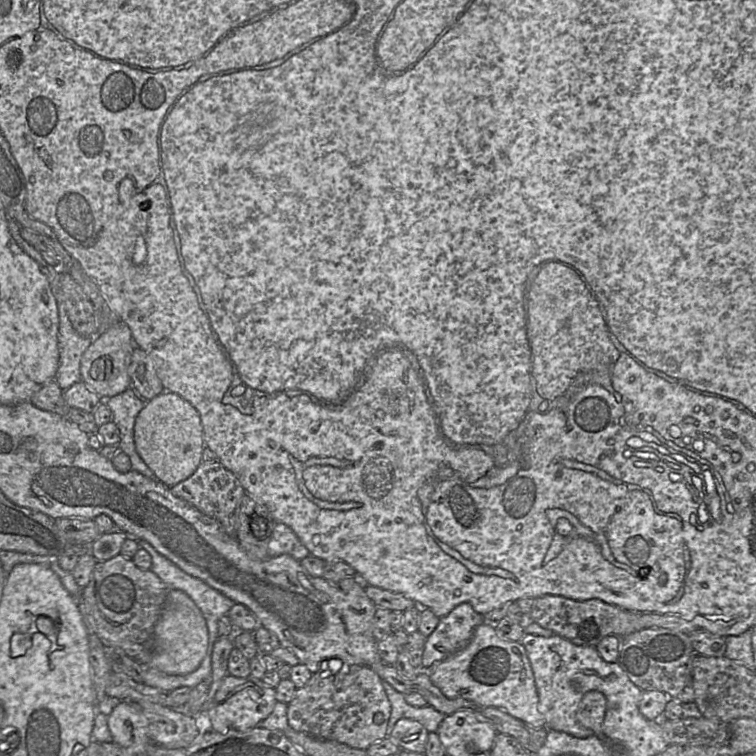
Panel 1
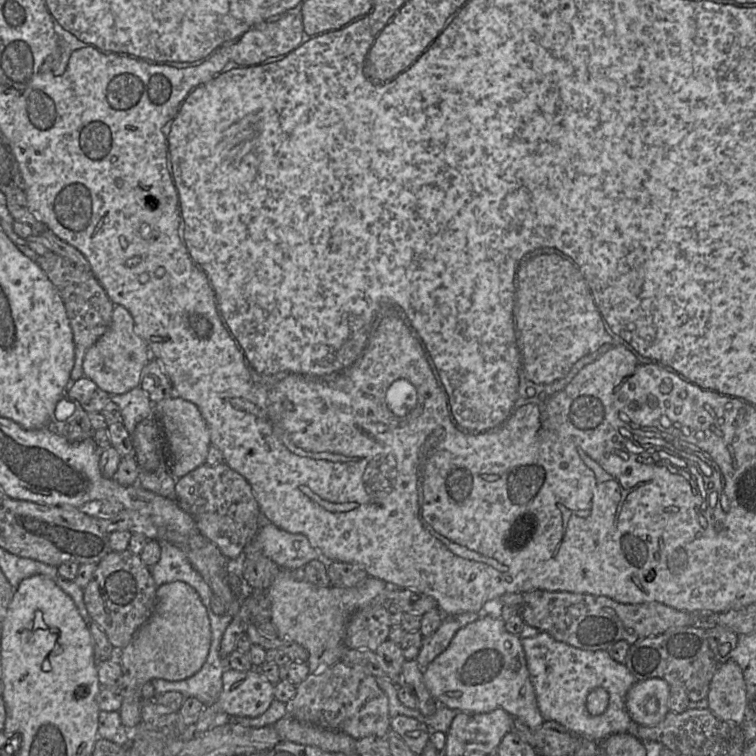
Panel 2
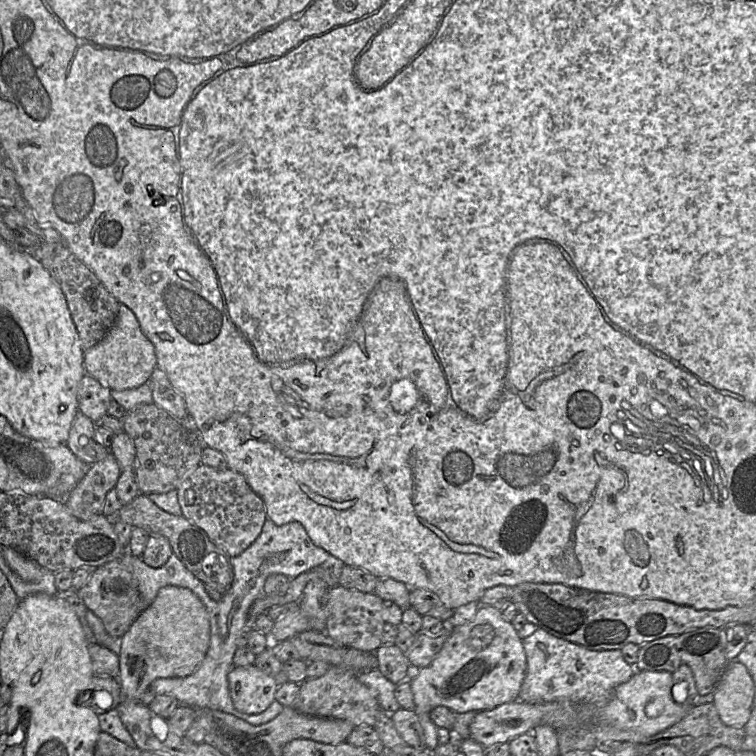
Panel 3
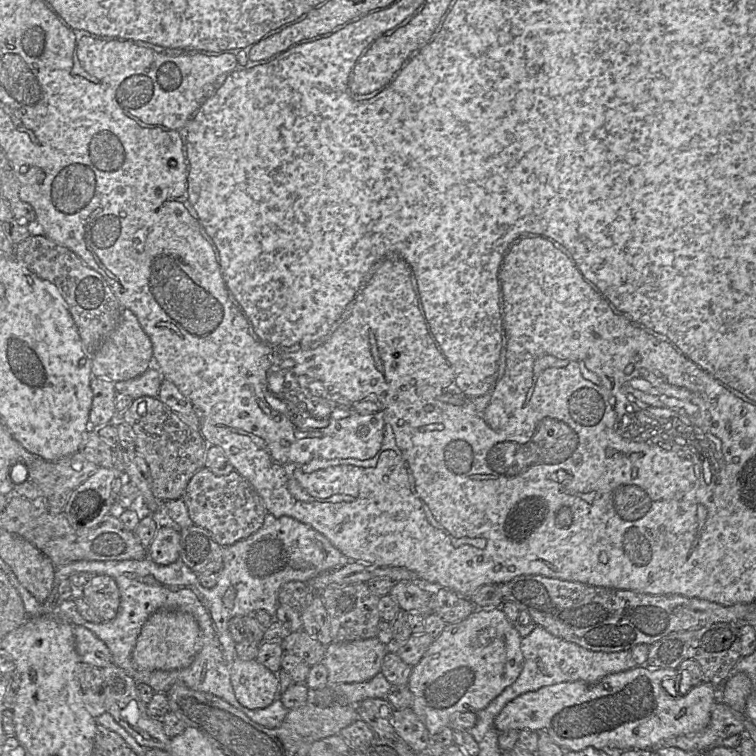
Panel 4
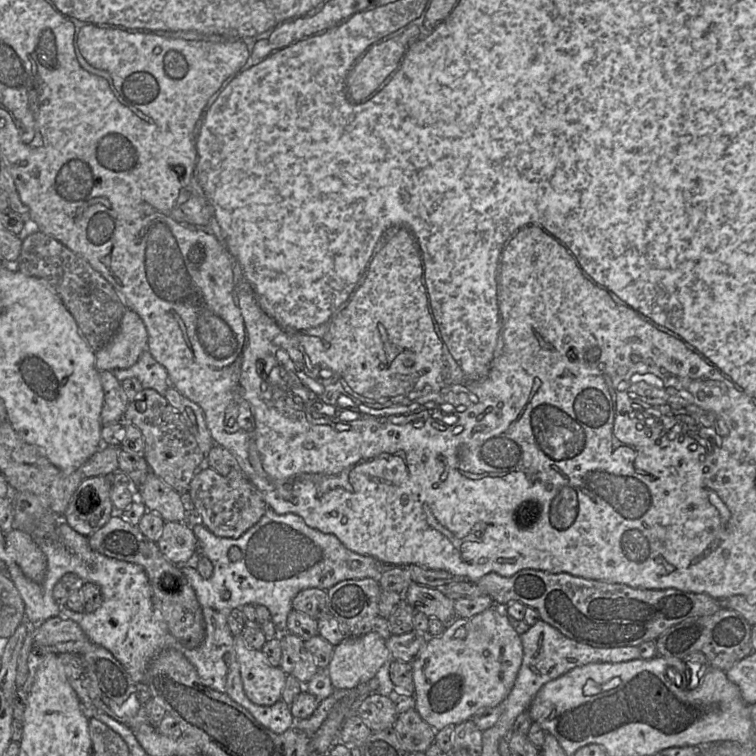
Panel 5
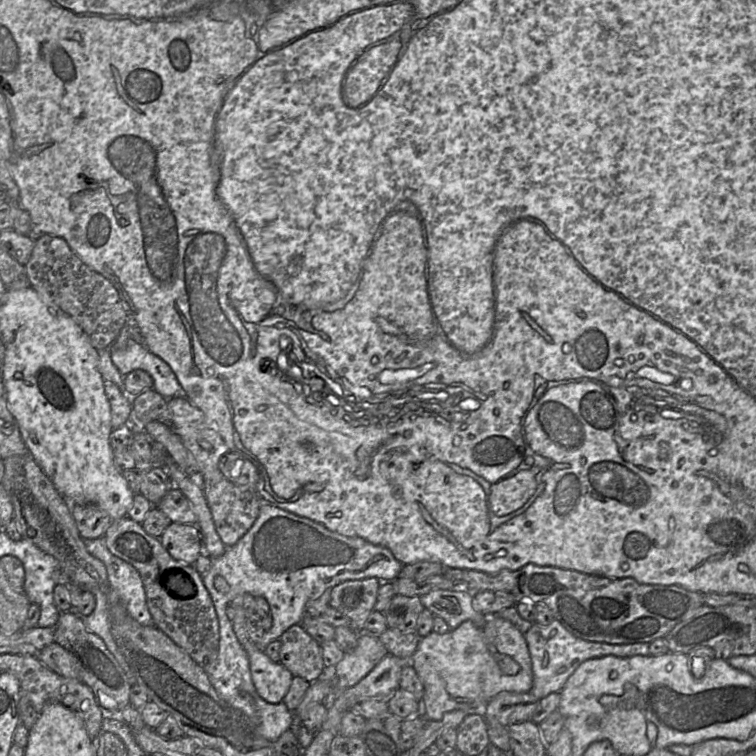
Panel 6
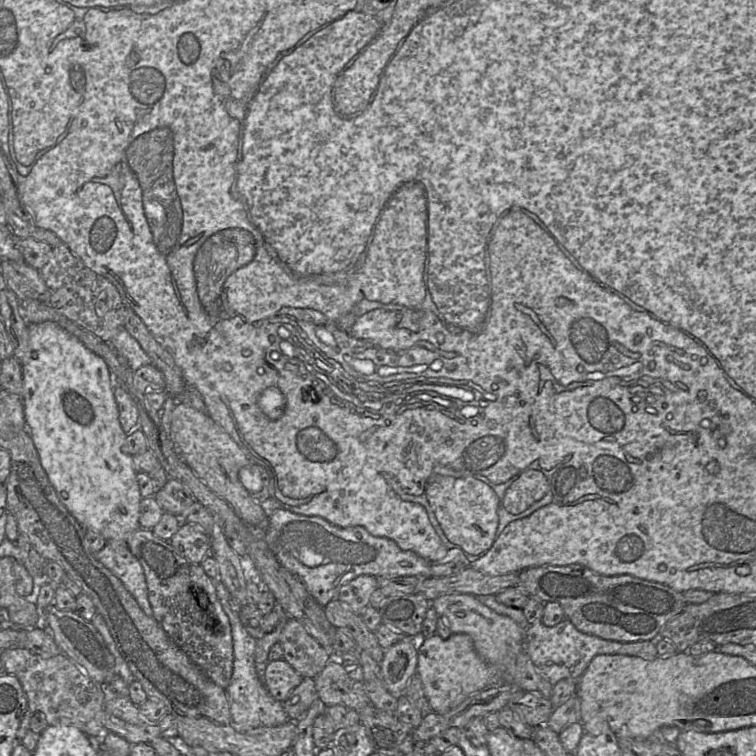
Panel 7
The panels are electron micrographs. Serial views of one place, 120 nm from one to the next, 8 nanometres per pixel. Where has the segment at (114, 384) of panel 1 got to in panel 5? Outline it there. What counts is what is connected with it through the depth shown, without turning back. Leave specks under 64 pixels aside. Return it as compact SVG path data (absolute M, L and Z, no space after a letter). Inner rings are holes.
M126 310L120 327L110 342L95 353L99 372L127 369L133 366L148 348L148 332L141 317Z

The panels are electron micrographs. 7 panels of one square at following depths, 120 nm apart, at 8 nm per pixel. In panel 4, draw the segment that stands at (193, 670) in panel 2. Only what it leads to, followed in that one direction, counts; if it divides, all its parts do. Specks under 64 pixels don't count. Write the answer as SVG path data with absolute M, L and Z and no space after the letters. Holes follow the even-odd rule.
M160 610L142 626L132 653L134 663L142 670L175 670L188 667L201 649L201 630L195 618L186 612Z

